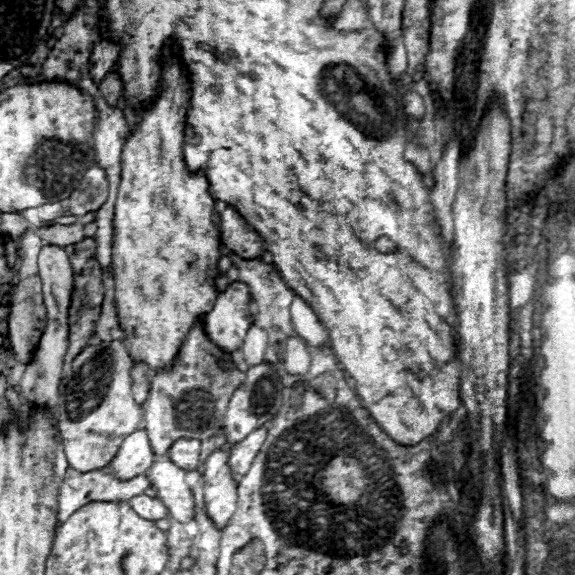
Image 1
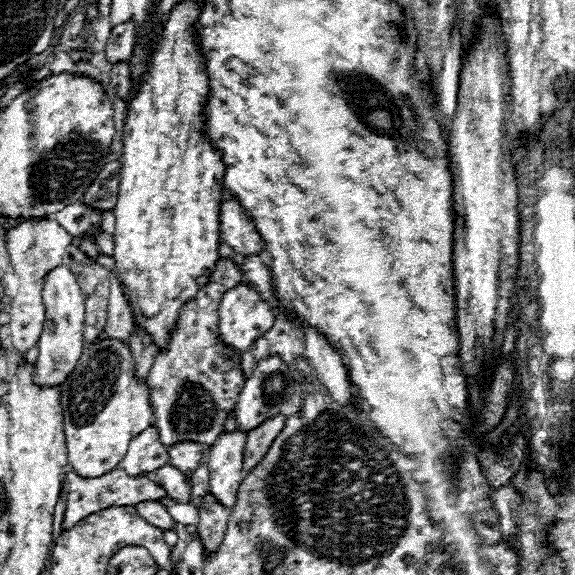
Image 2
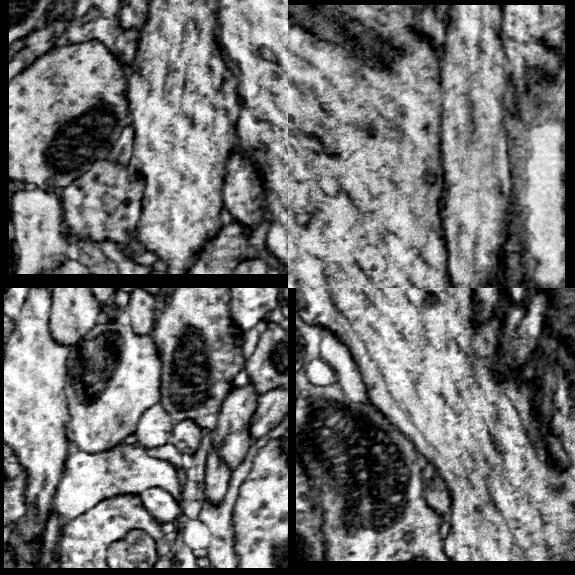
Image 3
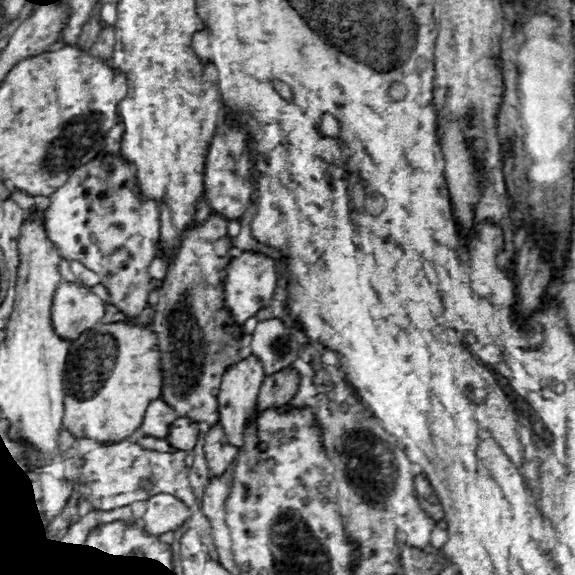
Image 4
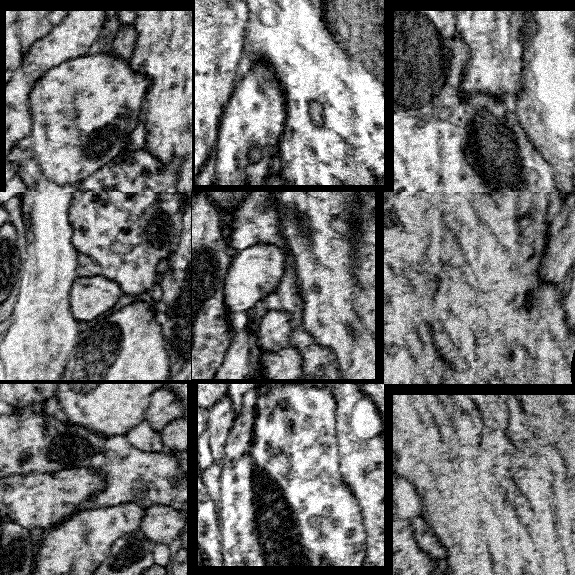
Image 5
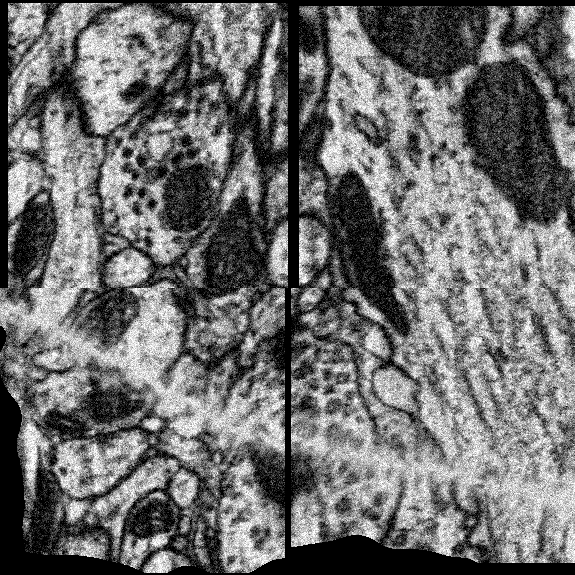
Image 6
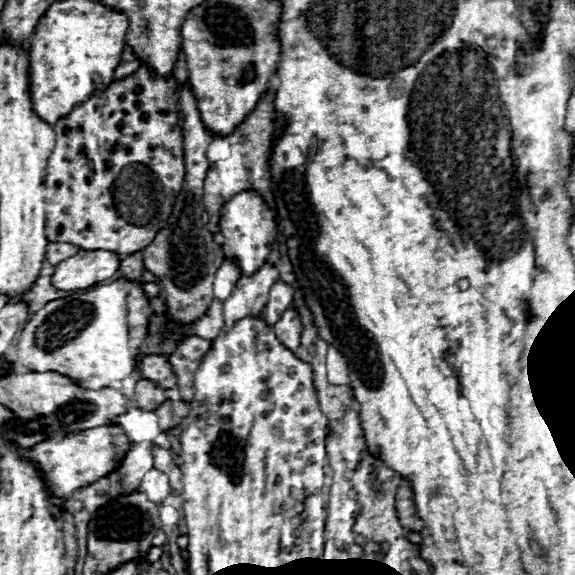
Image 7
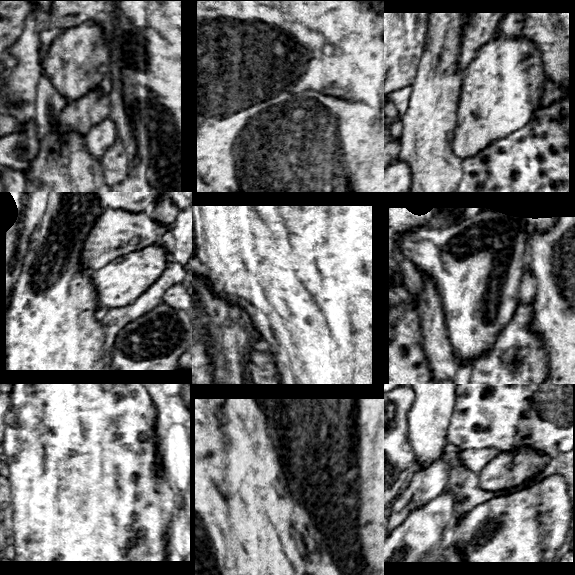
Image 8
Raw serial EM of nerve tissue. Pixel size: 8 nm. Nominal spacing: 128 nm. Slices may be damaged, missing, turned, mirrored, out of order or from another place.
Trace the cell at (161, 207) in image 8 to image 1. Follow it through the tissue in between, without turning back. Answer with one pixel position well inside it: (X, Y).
(185, 452)

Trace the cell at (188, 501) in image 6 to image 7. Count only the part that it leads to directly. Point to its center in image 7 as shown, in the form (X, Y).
(156, 487)

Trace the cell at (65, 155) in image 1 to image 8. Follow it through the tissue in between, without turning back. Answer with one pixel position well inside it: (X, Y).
(501, 87)

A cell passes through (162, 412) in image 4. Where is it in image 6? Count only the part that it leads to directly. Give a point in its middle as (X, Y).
(187, 372)

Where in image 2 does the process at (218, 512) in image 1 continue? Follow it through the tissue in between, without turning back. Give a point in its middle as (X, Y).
(226, 465)

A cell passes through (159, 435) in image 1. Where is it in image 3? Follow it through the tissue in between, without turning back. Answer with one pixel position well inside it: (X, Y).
(201, 350)

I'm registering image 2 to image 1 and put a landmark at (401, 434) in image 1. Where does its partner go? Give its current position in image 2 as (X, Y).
(407, 440)

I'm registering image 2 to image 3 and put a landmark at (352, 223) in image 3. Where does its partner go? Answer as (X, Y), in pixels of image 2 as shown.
(358, 211)

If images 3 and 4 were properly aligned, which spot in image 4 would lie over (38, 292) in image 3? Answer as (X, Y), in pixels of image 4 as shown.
(30, 301)

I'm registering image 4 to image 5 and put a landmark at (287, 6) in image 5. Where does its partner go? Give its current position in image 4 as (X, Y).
(267, 7)

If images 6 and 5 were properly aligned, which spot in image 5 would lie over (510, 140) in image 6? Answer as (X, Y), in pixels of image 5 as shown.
(497, 168)

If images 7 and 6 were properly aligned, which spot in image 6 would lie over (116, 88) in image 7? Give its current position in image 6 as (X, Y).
(182, 78)

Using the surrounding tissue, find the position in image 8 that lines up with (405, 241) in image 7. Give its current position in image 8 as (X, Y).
(253, 493)

